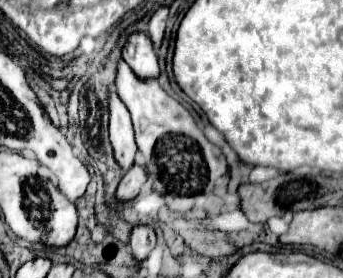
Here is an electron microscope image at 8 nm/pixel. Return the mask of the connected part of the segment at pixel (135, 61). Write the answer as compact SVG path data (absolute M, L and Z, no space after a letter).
M135 31L123 45L123 59L139 77L159 77L157 55L147 31Z

